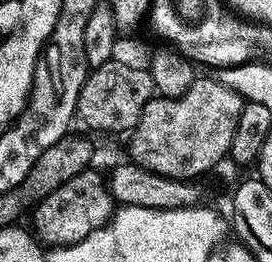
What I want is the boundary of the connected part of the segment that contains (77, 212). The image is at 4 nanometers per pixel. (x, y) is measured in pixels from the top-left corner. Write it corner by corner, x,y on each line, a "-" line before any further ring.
92,170
81,172
61,186
57,186
53,194
38,201
37,208
39,213
35,216
33,232
47,246
66,246
81,242
89,238
93,230
104,228
117,211
115,199
111,196
104,173
102,176
101,173

